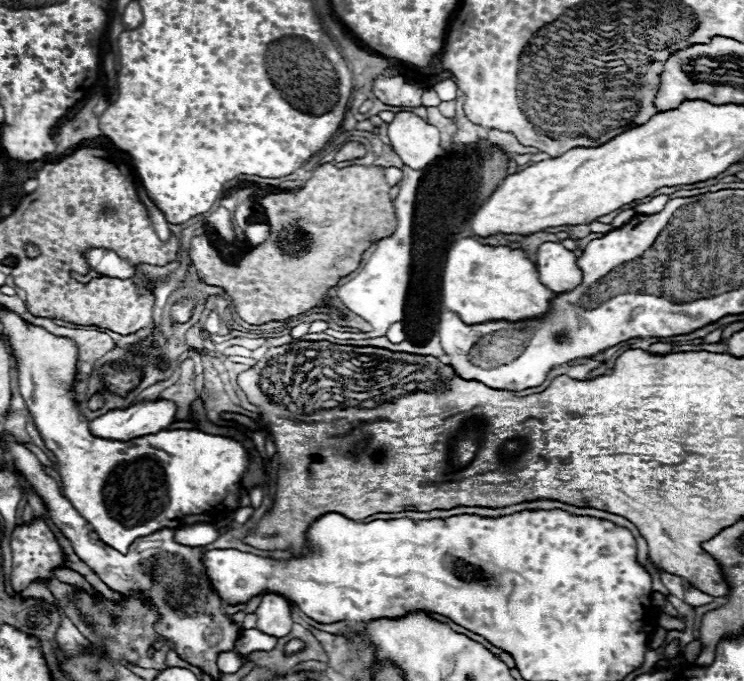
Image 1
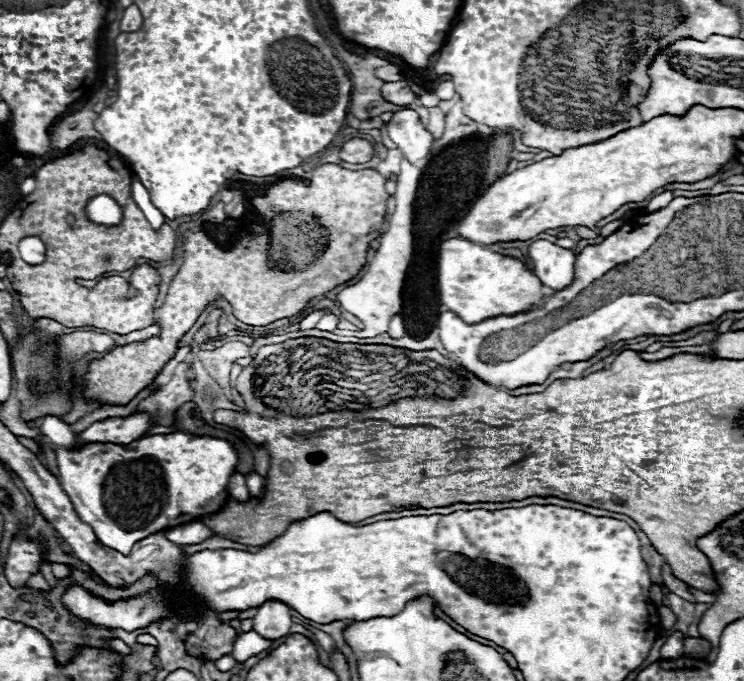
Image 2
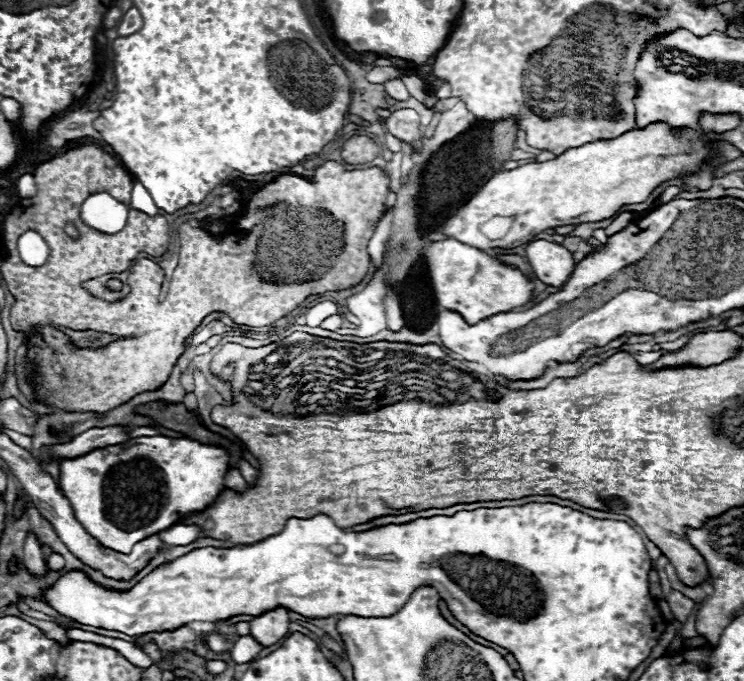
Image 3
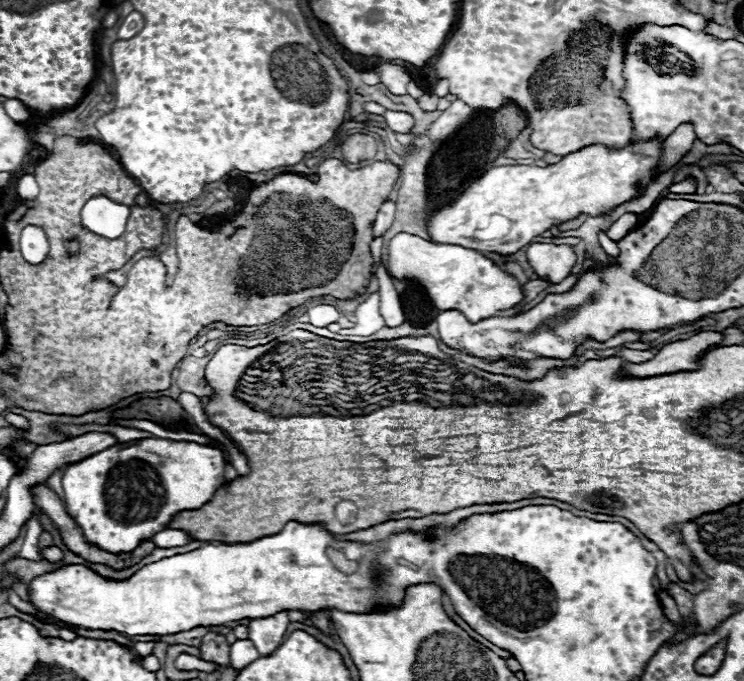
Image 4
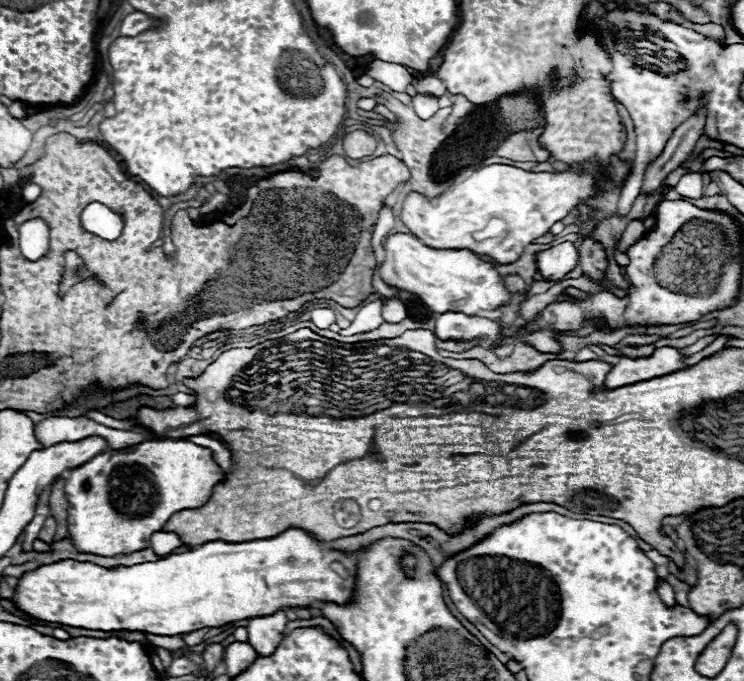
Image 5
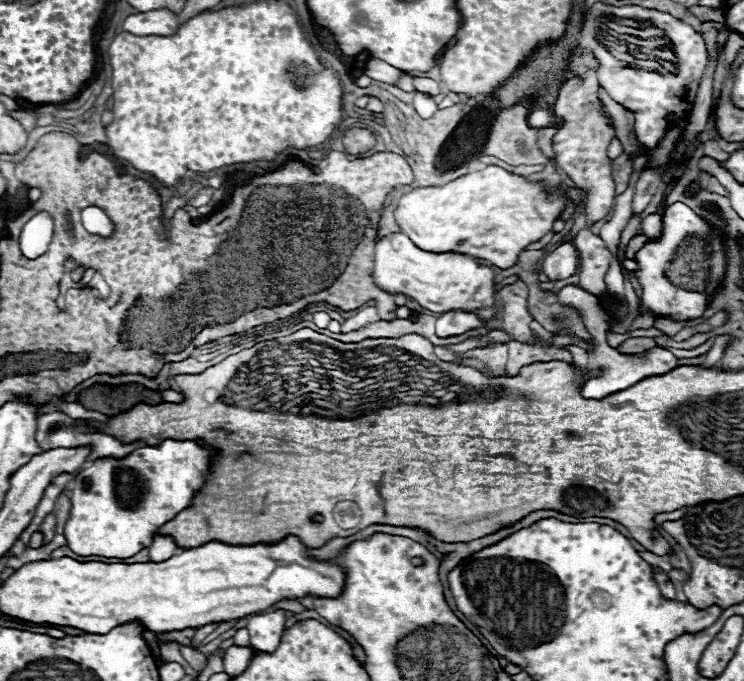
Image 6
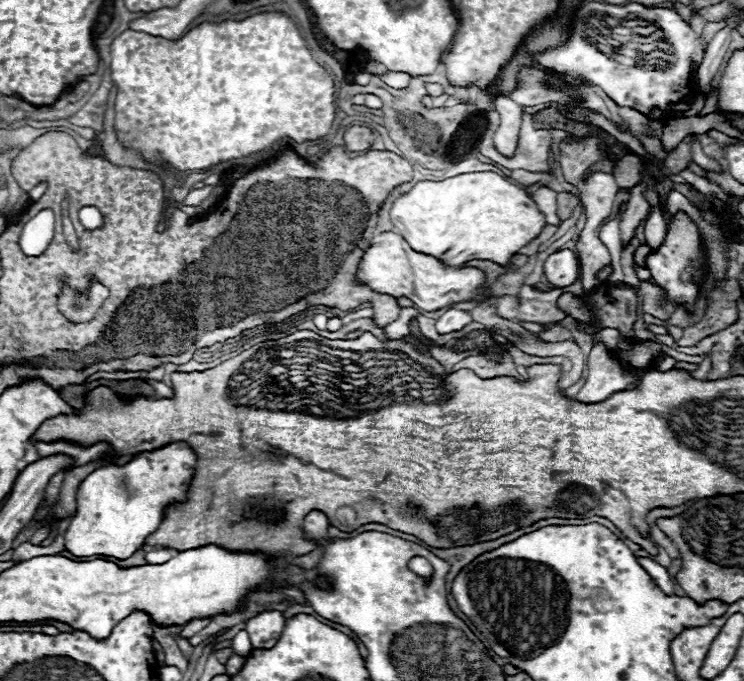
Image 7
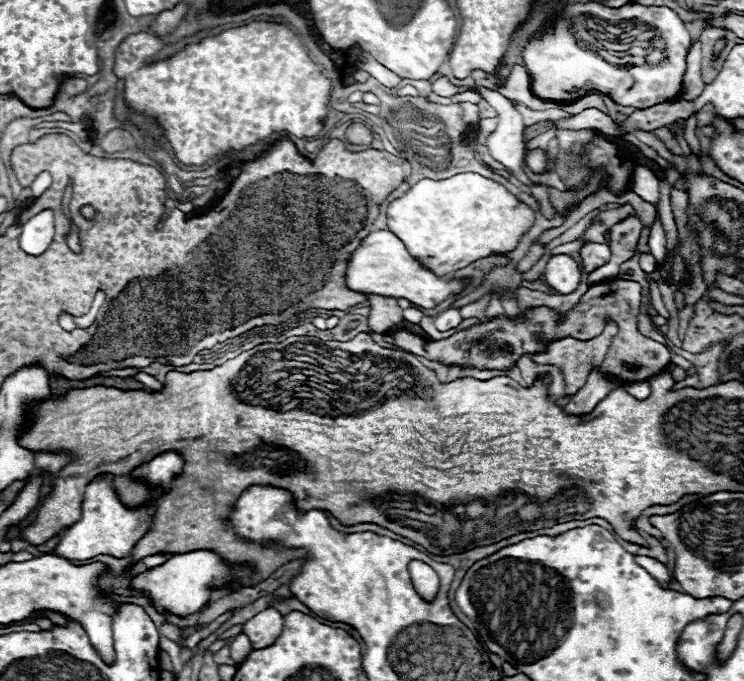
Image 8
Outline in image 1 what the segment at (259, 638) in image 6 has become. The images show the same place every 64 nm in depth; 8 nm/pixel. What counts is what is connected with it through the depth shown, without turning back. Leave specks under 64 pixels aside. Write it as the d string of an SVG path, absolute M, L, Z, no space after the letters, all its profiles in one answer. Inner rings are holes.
M266 594L256 610L258 614L258 622L256 622L256 628L270 634L270 636L276 636L276 638L282 638L290 632L292 628L292 608L288 604L288 600L280 594Z

